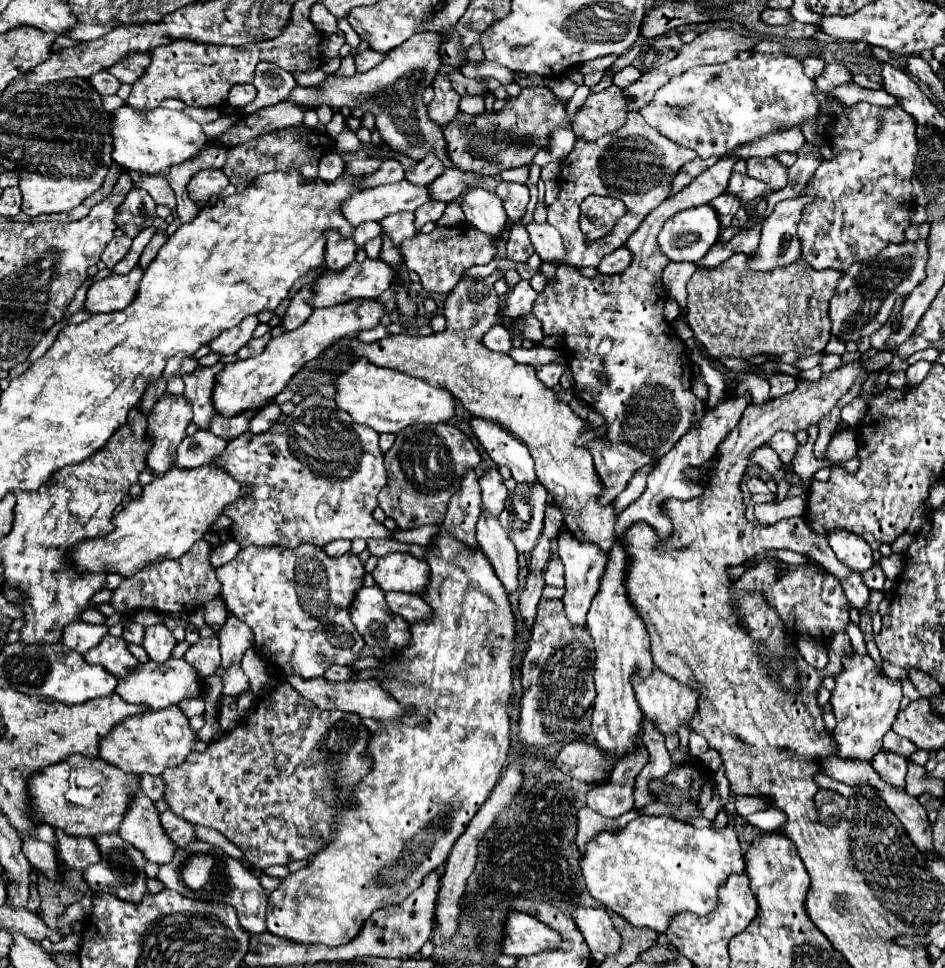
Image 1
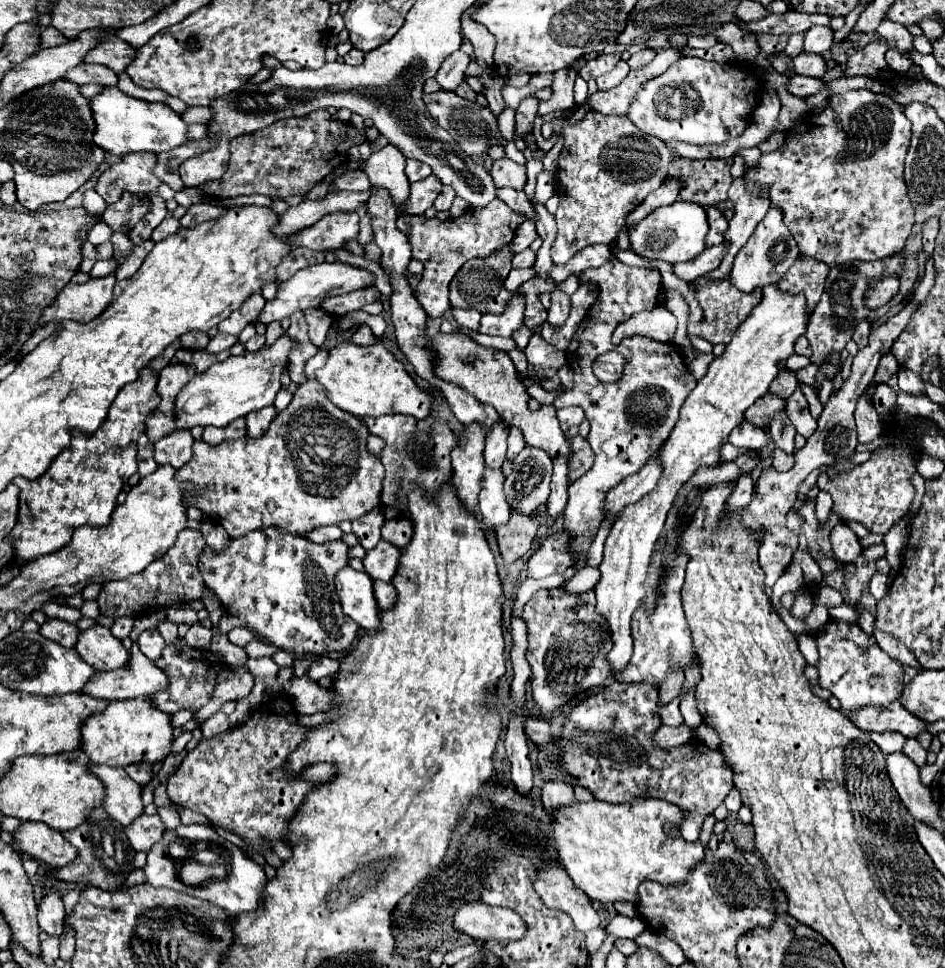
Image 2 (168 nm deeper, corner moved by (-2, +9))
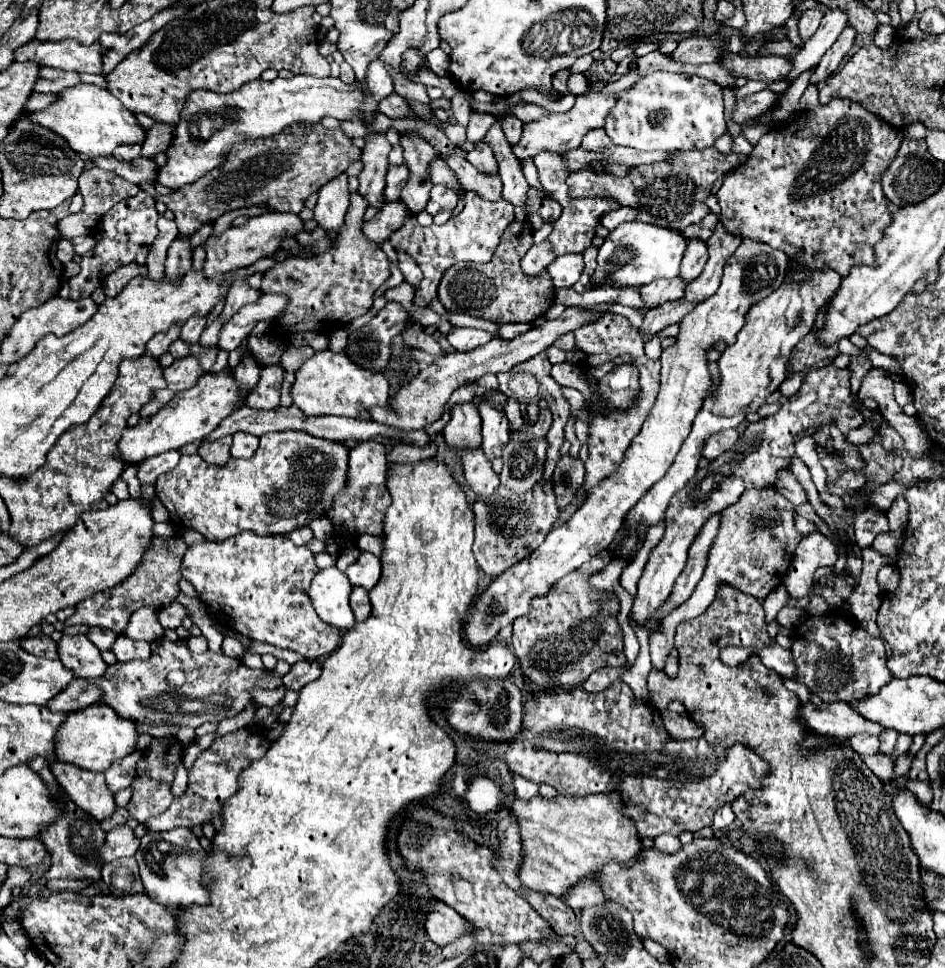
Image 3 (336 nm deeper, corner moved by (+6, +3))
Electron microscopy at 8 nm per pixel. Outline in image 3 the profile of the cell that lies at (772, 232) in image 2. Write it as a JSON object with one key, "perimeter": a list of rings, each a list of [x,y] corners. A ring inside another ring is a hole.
{"perimeter":[[[744,239],[740,243],[740,247],[724,265],[720,289],[706,301],[698,303],[696,309],[680,321],[676,345],[662,351],[658,399],[650,409],[650,415],[646,417],[640,433],[628,447],[626,457],[618,467],[618,473],[612,473],[600,485],[590,489],[584,505],[564,525],[554,527],[538,549],[534,549],[528,557],[518,561],[516,565],[506,569],[496,581],[492,581],[492,585],[482,593],[476,607],[470,611],[470,621],[466,621],[464,637],[468,645],[482,647],[490,643],[502,627],[510,625],[516,617],[522,617],[526,615],[526,611],[530,611],[530,599],[534,595],[546,595],[550,585],[554,585],[558,579],[562,579],[570,571],[576,571],[582,563],[590,561],[600,551],[608,549],[618,529],[622,527],[624,515],[636,505],[640,497],[646,495],[646,491],[656,481],[664,477],[690,433],[692,421],[698,413],[698,405],[702,405],[702,397],[706,395],[706,385],[710,385],[706,351],[712,349],[712,345],[718,341],[734,343],[734,337],[742,329],[750,305],[768,297],[782,285],[788,263],[790,261],[786,253],[766,243],[752,239]]]}

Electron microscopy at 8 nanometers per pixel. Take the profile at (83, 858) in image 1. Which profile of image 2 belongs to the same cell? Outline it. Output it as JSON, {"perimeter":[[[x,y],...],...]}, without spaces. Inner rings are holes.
{"perimeter":[[[22,823],[12,837],[12,847],[18,853],[40,859],[52,867],[64,867],[78,855],[78,851],[62,837],[60,831],[54,831],[44,823]]]}

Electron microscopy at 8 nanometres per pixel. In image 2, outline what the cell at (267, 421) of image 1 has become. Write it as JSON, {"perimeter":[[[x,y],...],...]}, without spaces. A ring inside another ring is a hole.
{"perimeter":[[[272,405],[264,407],[262,411],[254,411],[254,413],[246,415],[246,435],[254,437],[254,439],[262,437],[274,417],[276,417],[276,409]]]}

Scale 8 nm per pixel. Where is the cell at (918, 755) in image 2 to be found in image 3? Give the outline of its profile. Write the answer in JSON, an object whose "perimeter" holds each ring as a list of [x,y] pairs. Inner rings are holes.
{"perimeter":[[[890,729],[888,733],[884,733],[882,737],[880,737],[880,741],[882,741],[882,753],[886,753],[886,755],[892,755],[894,753],[894,749],[896,749],[896,739],[898,739],[898,733],[894,731],[894,729]]]}

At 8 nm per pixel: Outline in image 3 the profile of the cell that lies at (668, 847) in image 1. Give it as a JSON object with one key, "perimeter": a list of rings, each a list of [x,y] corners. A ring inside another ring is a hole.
{"perimeter":[[[596,793],[582,799],[534,797],[530,803],[516,799],[512,811],[522,829],[524,863],[520,879],[532,891],[564,897],[586,877],[600,879],[608,863],[634,861],[644,851],[634,819],[624,813],[626,803],[620,793]]]}

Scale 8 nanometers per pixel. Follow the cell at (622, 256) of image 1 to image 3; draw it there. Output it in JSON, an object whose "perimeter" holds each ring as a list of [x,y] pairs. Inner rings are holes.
{"perimeter":[[[570,253],[570,255],[562,255],[556,257],[550,265],[548,265],[548,273],[554,281],[554,287],[572,287],[584,269],[584,261],[582,261],[582,253]]]}

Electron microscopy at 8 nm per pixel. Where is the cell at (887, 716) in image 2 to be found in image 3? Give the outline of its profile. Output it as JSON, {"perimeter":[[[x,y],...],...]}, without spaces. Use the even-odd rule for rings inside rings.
{"perimeter":[[[846,701],[824,703],[820,707],[814,703],[806,703],[802,705],[802,723],[820,735],[830,735],[836,739],[848,739],[858,733],[878,737],[886,731],[886,727],[882,727],[880,723],[864,719]]]}

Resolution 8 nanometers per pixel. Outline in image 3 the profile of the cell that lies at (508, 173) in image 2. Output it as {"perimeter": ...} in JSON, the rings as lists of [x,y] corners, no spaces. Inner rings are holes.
{"perimeter":[[[484,141],[476,143],[476,147],[468,153],[468,161],[486,175],[498,175],[498,161],[494,159],[494,153],[490,149],[490,145],[486,145]]]}

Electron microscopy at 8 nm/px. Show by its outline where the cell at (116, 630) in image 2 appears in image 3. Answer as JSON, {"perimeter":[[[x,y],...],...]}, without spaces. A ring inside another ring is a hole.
{"perimeter":[[[92,627],[92,629],[88,631],[88,639],[90,639],[94,645],[98,645],[100,651],[108,651],[108,649],[114,645],[114,641],[118,639],[118,633],[114,633],[114,631],[110,631],[110,629]]]}

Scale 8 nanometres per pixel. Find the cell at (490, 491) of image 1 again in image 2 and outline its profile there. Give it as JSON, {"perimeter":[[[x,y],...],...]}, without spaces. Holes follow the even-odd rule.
{"perimeter":[[[504,421],[498,423],[498,427],[490,429],[490,435],[486,435],[486,449],[484,449],[486,467],[490,469],[502,467],[506,459],[506,437],[508,437],[508,425]]]}

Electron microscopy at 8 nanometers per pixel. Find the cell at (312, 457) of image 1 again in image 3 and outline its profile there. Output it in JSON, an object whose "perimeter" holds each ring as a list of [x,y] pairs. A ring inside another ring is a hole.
{"perimeter":[[[306,431],[266,433],[260,437],[260,447],[256,455],[252,455],[250,459],[230,457],[226,465],[212,465],[198,455],[182,455],[180,463],[170,473],[158,477],[156,495],[162,501],[162,505],[170,511],[172,523],[196,529],[208,541],[222,541],[242,531],[256,531],[258,535],[286,535],[296,527],[306,527],[312,523],[312,517],[306,517],[302,513],[298,513],[296,517],[296,497],[298,501],[302,501],[302,497],[306,497],[306,501],[310,497],[322,497],[320,507],[324,511],[330,507],[332,499],[346,487],[348,453],[350,449],[344,443],[314,437]]]}

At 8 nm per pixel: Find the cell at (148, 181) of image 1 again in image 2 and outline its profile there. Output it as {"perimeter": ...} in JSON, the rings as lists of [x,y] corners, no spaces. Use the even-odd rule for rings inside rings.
{"perimeter":[[[124,155],[120,161],[110,163],[110,167],[100,173],[96,181],[98,195],[110,205],[120,199],[122,193],[150,191],[162,185],[154,175],[156,155]]]}

